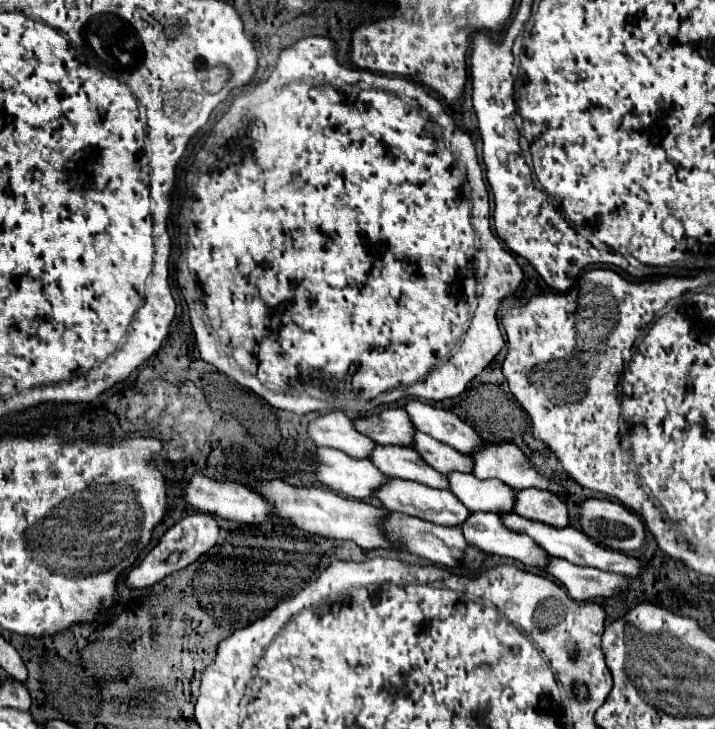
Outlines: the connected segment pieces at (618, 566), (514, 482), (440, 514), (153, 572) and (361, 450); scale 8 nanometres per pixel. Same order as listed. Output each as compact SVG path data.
M515 512L503 514L501 520L503 520L503 524L505 524L507 528L513 528L515 532L525 532L525 534L529 534L529 536L531 536L533 540L537 540L537 544L539 544L541 548L545 548L547 554L553 556L553 558L563 558L563 560L569 560L569 562L573 562L573 564L577 564L577 566L593 566L593 568L599 568L599 570L625 574L625 576L631 576L631 578L639 576L641 570L643 570L643 566L641 566L641 562L639 562L637 558L627 556L627 554L623 554L623 552L617 552L617 550L611 550L611 548L605 548L605 546L597 544L597 542L589 540L589 536L585 536L585 534L583 534L581 530L577 530L577 528L571 528L571 526L569 526L569 528L553 528L553 526L547 526L547 524L541 524L541 522L525 520L525 518L517 516Z
M489 444L471 456L475 460L473 476L477 478L499 478L513 490L539 488L567 498L565 486L541 476L535 464L515 444Z
M393 478L391 482L383 484L375 492L375 496L391 512L401 512L401 514L407 514L407 516L415 516L415 518L421 518L421 520L427 520L427 522L433 522L433 524L439 524L439 526L461 526L471 514L459 502L459 498L453 492L435 490L435 488L429 488L429 486L423 486L423 484L415 484L415 482L409 482L409 480L399 480L399 478Z
M197 512L197 514L189 514L189 516L181 518L175 526L171 526L165 532L161 542L147 554L147 558L129 572L127 586L131 586L131 588L147 588L147 586L153 586L153 584L161 582L165 576L187 568L189 564L199 560L201 554L209 552L209 548L213 548L217 544L217 536L219 536L219 526L217 526L215 516Z
M329 412L309 424L309 436L317 446L343 450L353 458L369 458L377 446L369 436L355 430L345 412Z

